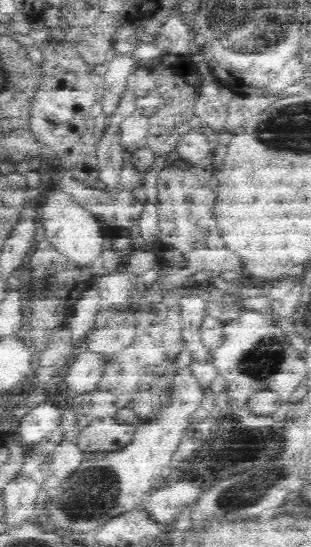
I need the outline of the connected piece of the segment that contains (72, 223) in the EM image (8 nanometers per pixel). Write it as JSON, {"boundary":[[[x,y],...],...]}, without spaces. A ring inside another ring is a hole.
{"boundary":[[[54,189],[48,191],[44,199],[44,205],[40,209],[42,213],[42,227],[45,238],[54,243],[56,249],[72,259],[72,263],[92,263],[96,255],[100,255],[104,243],[104,235],[100,229],[98,219],[92,217],[90,211],[86,211],[84,206],[76,203],[76,200],[69,193]]]}

